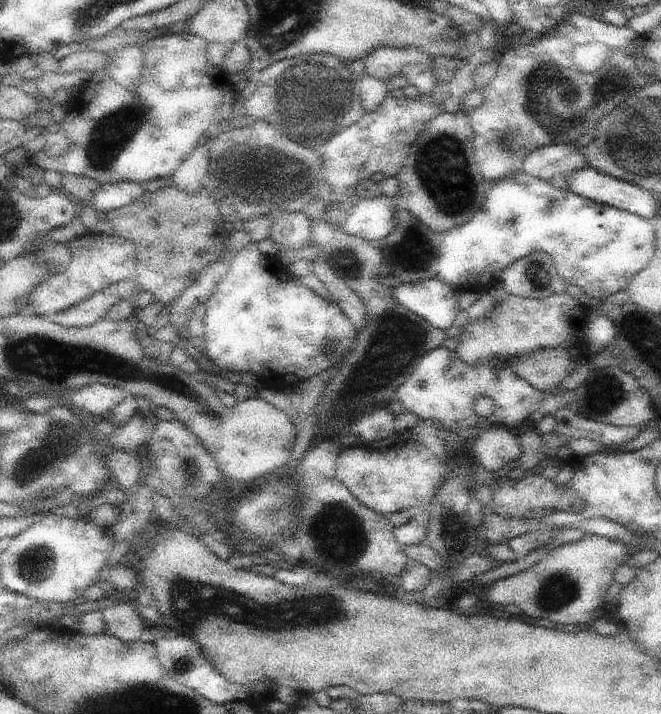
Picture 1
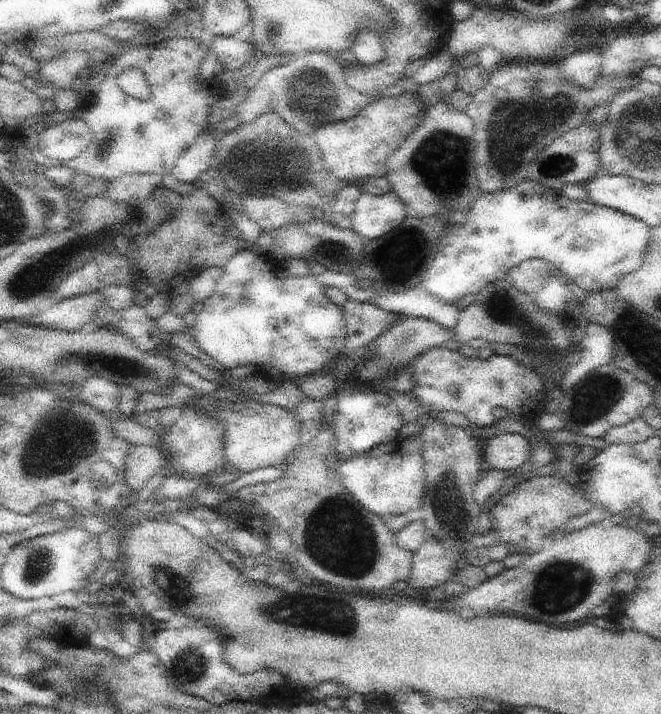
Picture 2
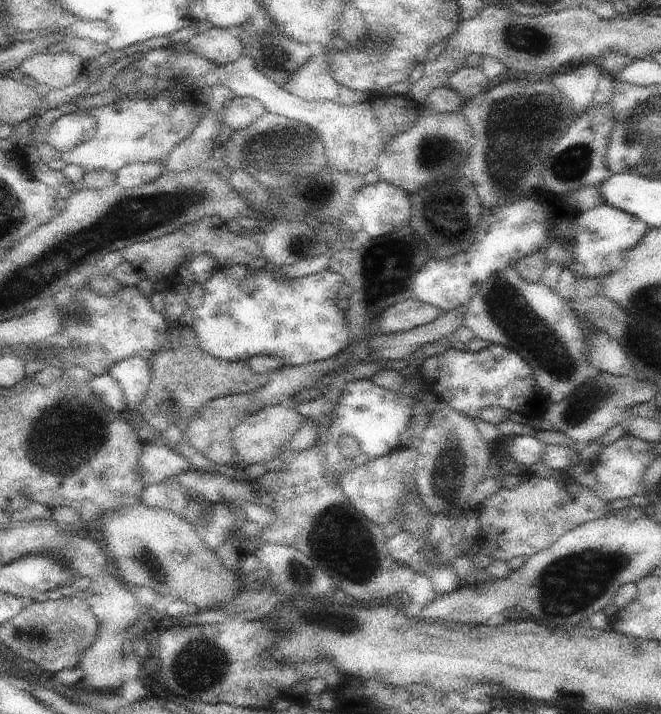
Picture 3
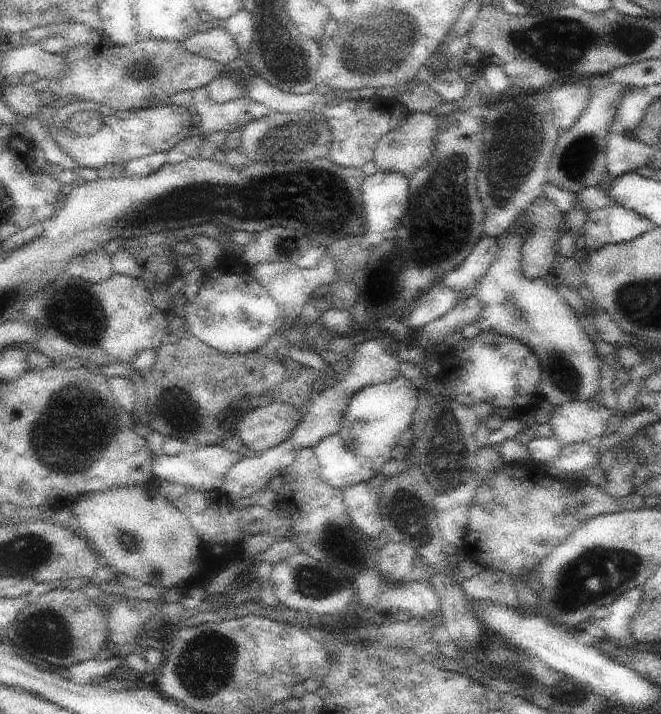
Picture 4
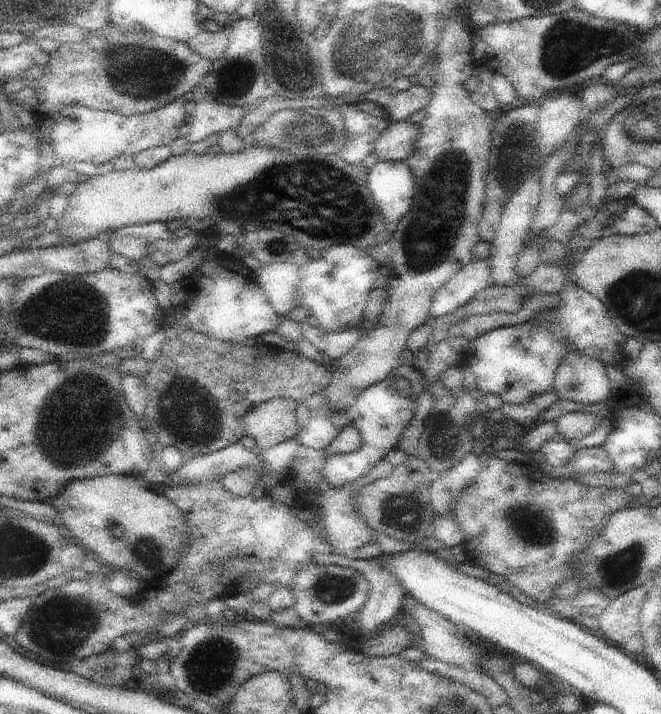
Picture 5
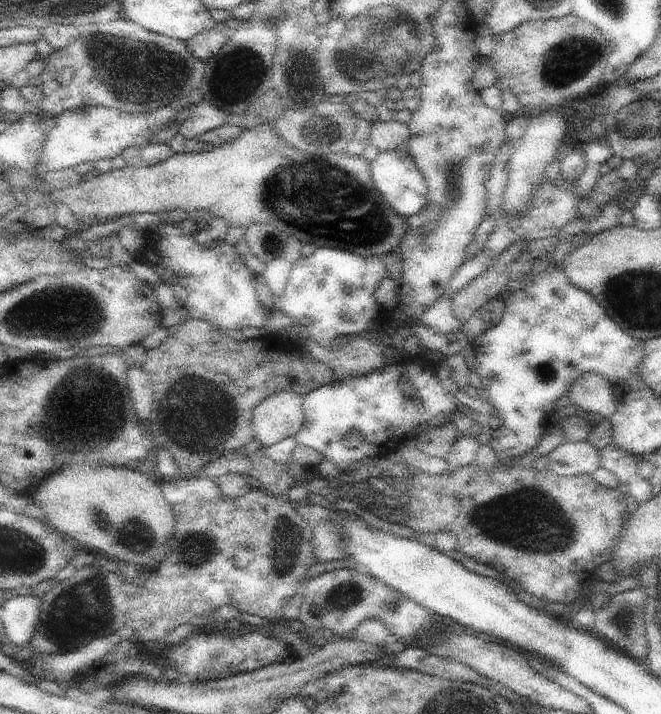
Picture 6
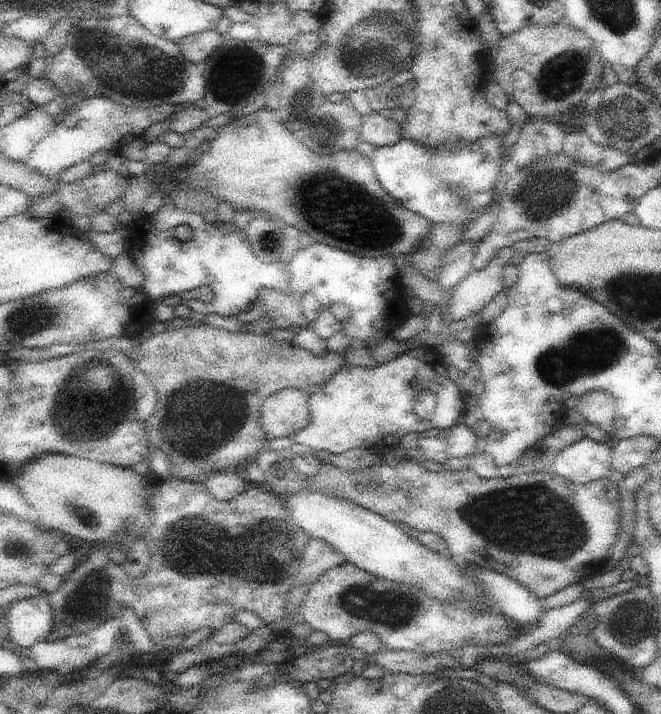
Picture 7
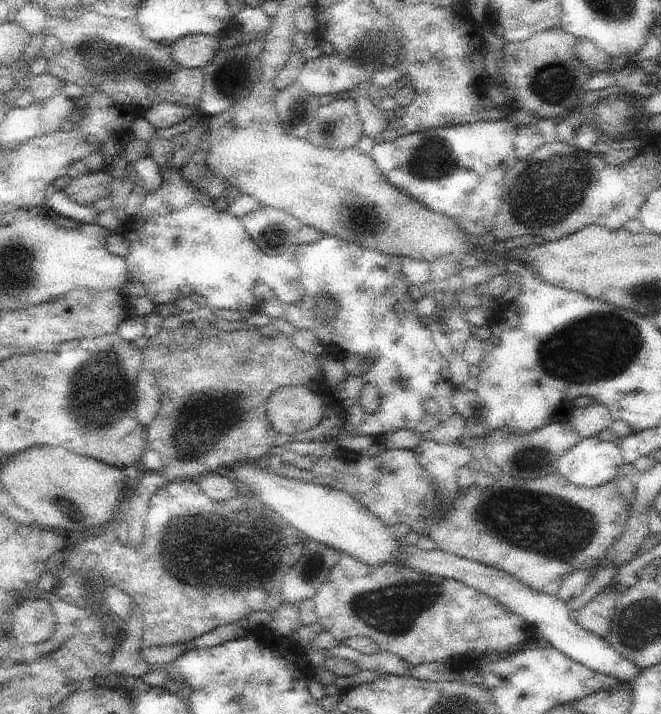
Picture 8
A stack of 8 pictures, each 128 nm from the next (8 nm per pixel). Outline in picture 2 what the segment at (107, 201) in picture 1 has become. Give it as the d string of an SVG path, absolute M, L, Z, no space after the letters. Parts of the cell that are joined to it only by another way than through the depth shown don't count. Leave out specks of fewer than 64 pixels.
M152 173L122 175L109 181L107 194L113 201L128 202L130 198L144 200L155 194L162 177Z

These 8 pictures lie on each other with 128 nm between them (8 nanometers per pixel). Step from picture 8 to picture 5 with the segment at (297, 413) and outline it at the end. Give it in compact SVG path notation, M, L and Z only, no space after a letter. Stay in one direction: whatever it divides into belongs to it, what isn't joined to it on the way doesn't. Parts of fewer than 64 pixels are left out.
M278 397L250 409L245 418L246 439L264 452L296 437L300 429L296 419L298 406L294 399Z

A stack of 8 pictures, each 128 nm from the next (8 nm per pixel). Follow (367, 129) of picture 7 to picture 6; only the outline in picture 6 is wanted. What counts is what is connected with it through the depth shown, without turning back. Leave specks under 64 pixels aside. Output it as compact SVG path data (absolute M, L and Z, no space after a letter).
M375 118L371 126L373 145L382 151L396 150L400 145L408 145L411 139L411 130L408 124L389 120L380 122Z

